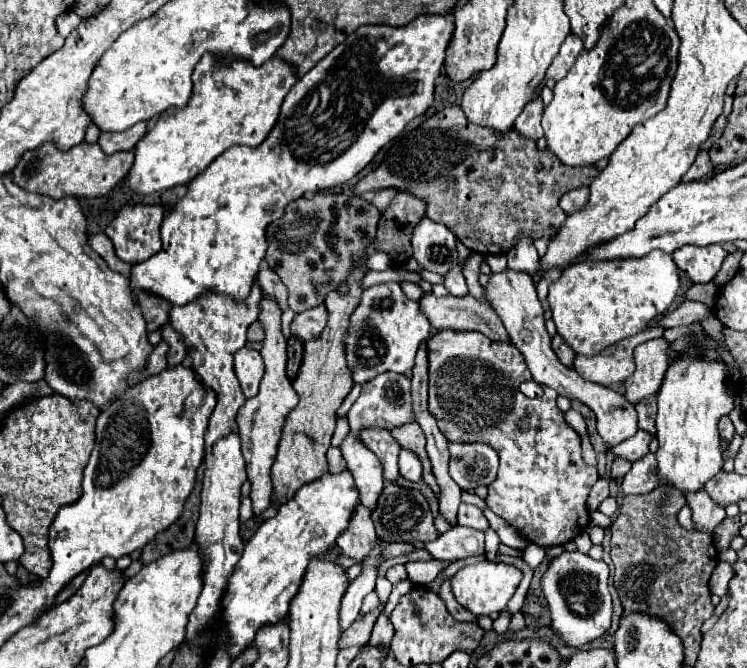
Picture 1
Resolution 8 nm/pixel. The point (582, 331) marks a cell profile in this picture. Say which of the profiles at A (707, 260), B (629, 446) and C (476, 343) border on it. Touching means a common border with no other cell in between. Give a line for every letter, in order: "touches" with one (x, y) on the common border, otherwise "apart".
A: touches (675, 262)
B: apart
C: apart

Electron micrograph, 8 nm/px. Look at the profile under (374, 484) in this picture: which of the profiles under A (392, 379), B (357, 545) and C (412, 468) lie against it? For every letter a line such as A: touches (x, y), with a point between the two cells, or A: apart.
A: touches (354, 437)
B: touches (366, 507)
C: apart

